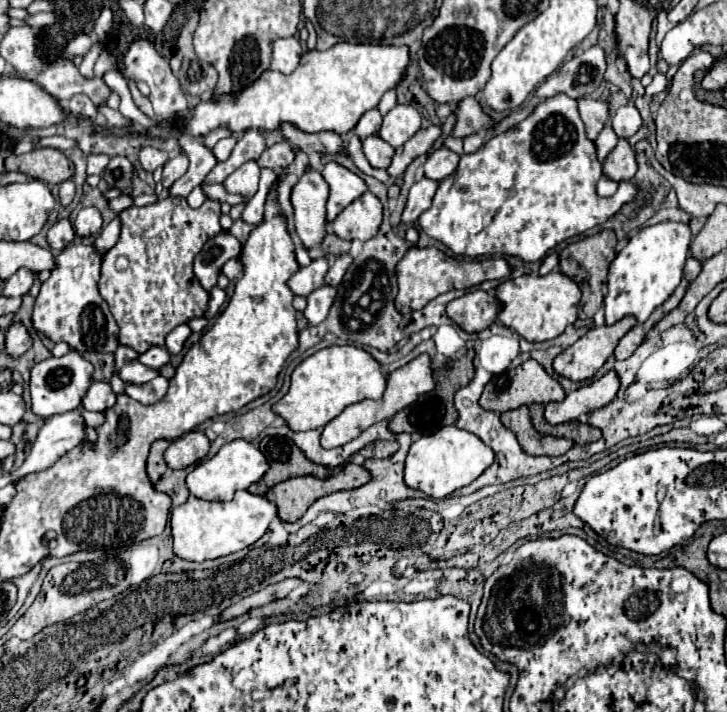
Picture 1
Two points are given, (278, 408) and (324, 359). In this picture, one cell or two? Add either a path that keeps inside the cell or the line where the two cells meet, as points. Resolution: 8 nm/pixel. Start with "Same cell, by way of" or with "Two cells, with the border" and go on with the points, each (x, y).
Same cell, by way of (290, 409)

